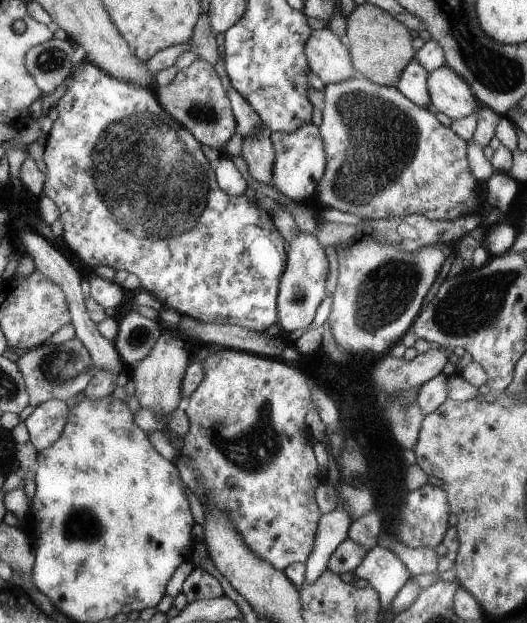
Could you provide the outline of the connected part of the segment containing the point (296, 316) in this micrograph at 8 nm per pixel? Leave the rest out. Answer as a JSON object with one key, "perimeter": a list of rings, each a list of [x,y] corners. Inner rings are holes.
{"perimeter":[[[298,231],[294,239],[289,243],[288,249],[289,271],[285,270],[285,279],[281,278],[281,323],[278,323],[278,331],[289,335],[295,329],[307,329],[317,313],[319,303],[327,297],[327,273],[329,263],[325,257],[323,246],[316,235],[305,234]]]}

